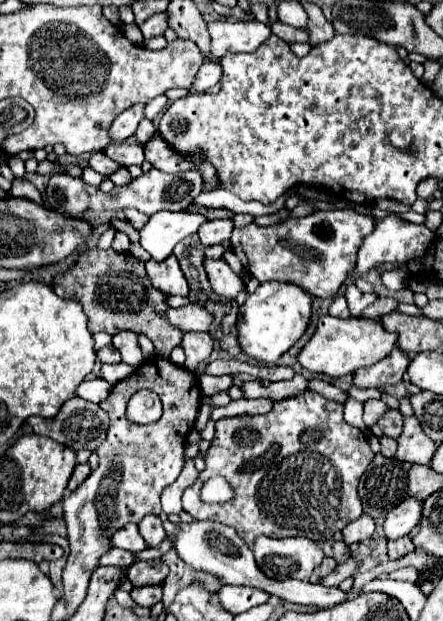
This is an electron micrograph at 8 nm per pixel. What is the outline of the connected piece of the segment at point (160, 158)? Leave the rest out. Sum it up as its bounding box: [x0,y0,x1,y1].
[145,134,219,192]

